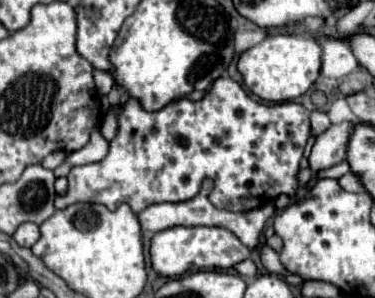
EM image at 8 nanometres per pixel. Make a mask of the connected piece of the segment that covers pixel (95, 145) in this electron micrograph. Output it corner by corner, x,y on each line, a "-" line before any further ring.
97,127
97,129
91,133
91,141
89,141
83,149
75,151
73,155
69,155
69,157
53,171
55,177
67,177
69,169
75,167
75,165
97,163
99,159
103,159
103,157
107,155
107,147
109,147
109,143
103,139
103,135
101,135
101,131
99,131
99,127

